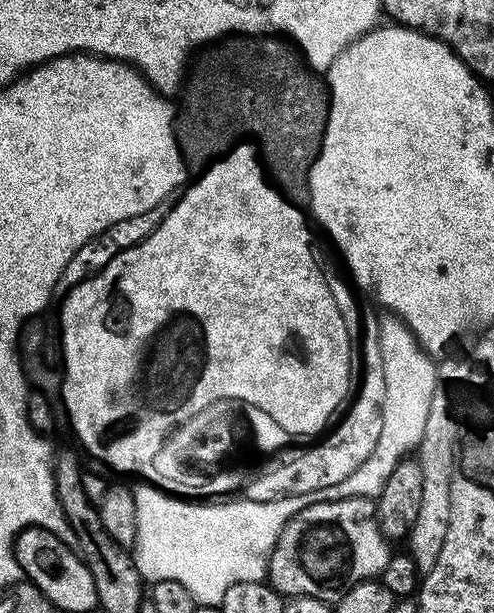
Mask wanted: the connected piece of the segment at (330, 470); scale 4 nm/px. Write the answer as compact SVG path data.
M371 353L368 361L370 363L370 373L366 375L365 391L362 391L361 402L354 408L353 415L347 420L346 425L342 427L342 431L339 431L338 435L334 435L334 439L330 439L330 443L326 443L326 447L318 447L318 451L310 451L310 455L302 455L302 459L298 459L298 463L290 463L290 467L282 467L282 471L274 471L274 475L266 475L266 479L258 479L258 483L254 483L254 487L249 489L250 497L248 501L267 503L268 501L280 501L284 497L317 496L324 489L340 485L340 481L352 477L352 473L356 473L356 469L360 469L360 465L364 465L364 461L368 461L368 457L372 457L372 453L376 449L376 441L380 441L382 402L385 393L381 355Z

